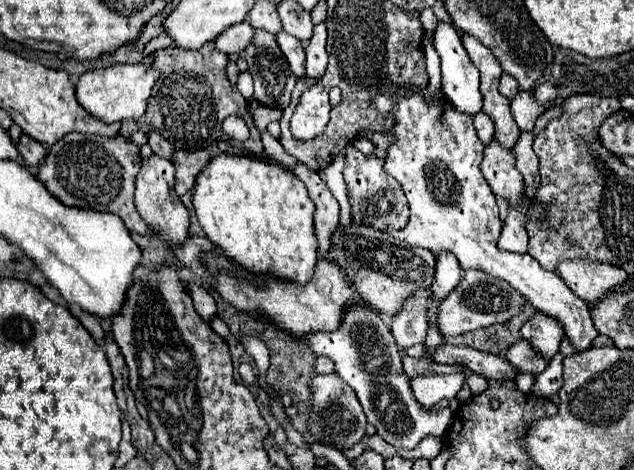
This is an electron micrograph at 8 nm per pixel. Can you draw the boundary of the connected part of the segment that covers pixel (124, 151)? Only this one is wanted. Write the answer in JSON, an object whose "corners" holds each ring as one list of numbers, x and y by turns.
{"corners":[[68,133,64,139,54,143,48,149,48,155,38,165,38,177,46,183,50,193,54,193,64,205,92,209,92,211,108,211,116,213,130,231,138,235,154,235,154,227,140,221,134,205,134,179,140,171,140,149,130,143,122,135,118,137,102,137,102,135,84,135,84,133]]}

